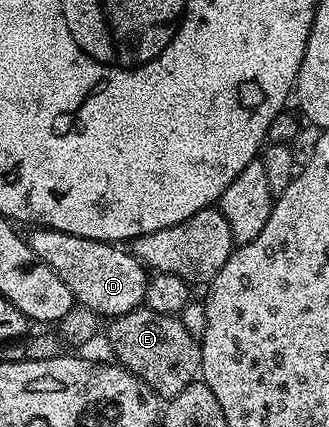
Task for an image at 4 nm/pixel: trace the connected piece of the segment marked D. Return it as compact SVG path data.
M37 227L30 233L32 234L28 234L27 240L32 253L47 263L59 275L63 283L67 284L76 304L91 307L91 311L95 311L97 316L102 319L121 317L124 313L130 313L132 309L142 308L149 275L144 265L137 260L130 250L112 242L83 239L81 236L61 232L58 229Z

